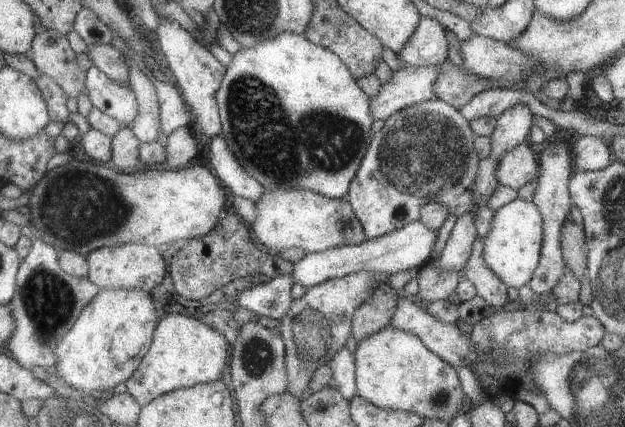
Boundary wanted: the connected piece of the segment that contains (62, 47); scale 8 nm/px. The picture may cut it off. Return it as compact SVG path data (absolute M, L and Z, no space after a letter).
M42 28L34 35L30 51L36 70L51 77L66 96L76 99L85 92L84 72L77 68L76 52L71 50L65 36L52 28Z

